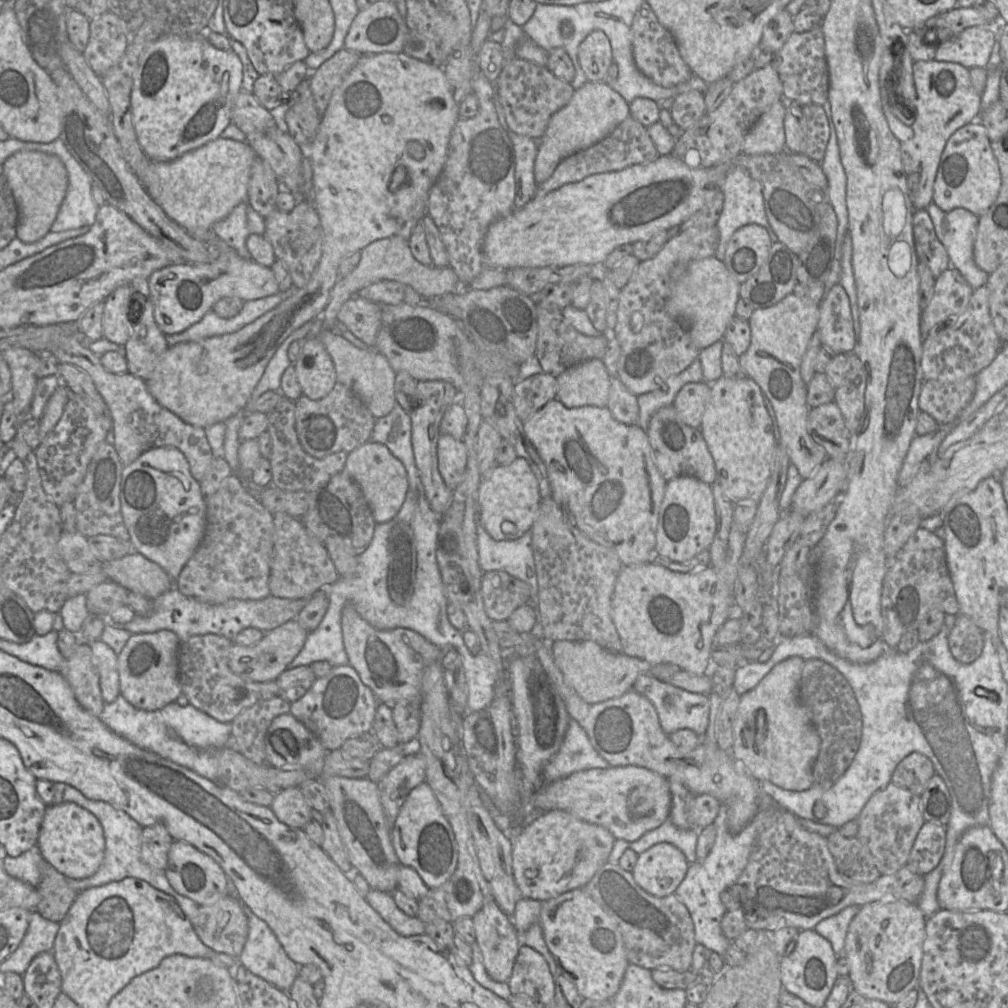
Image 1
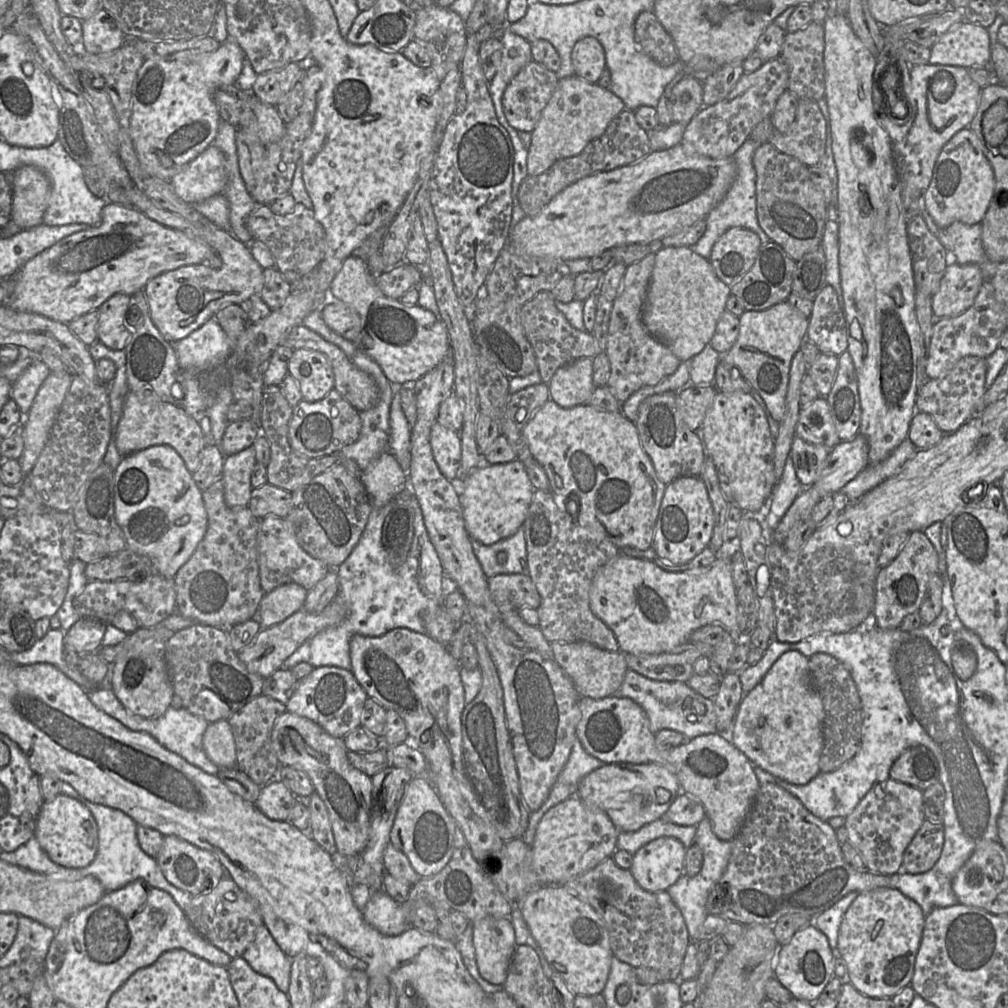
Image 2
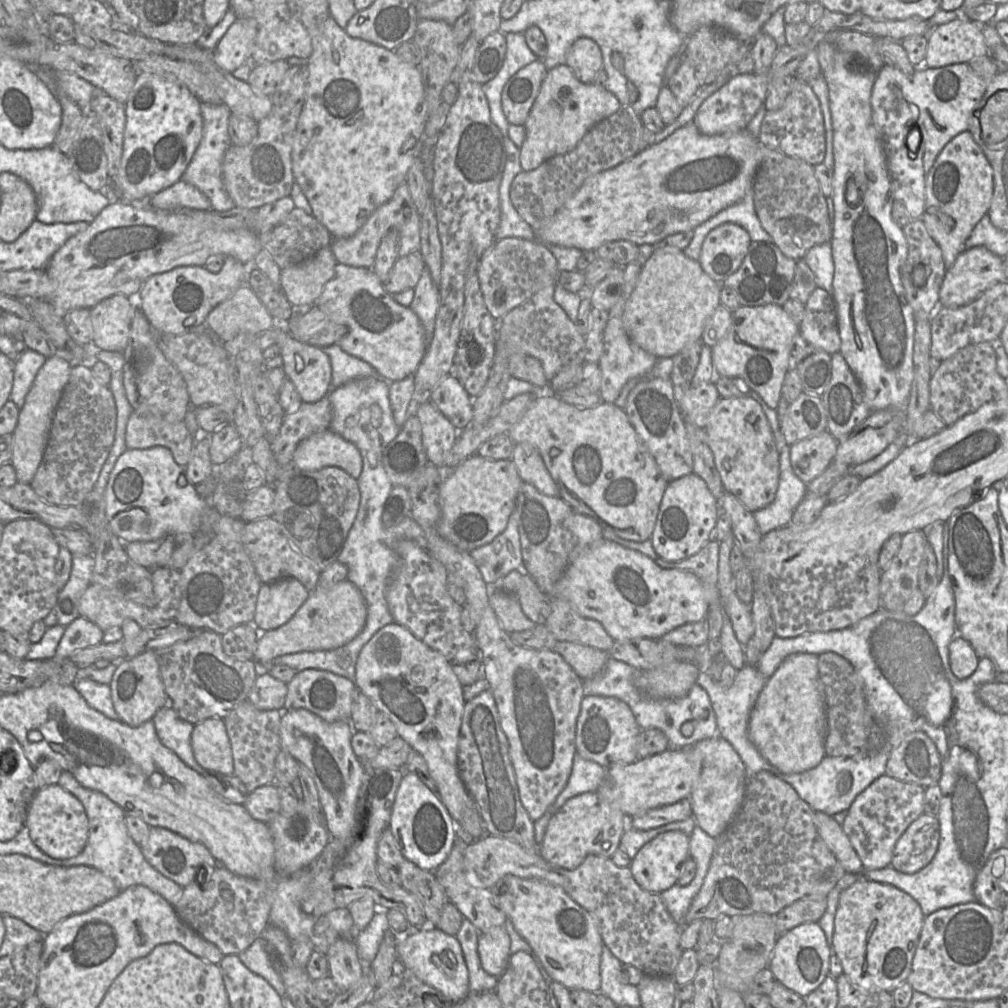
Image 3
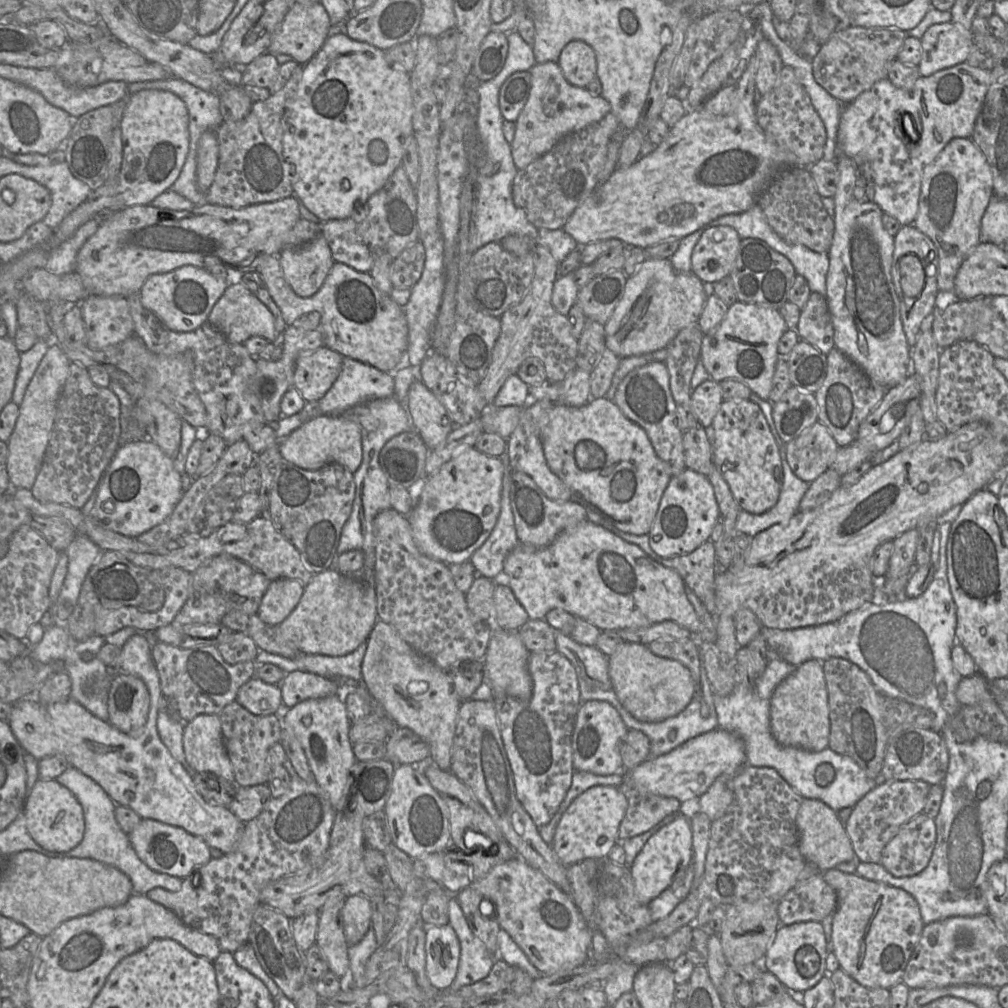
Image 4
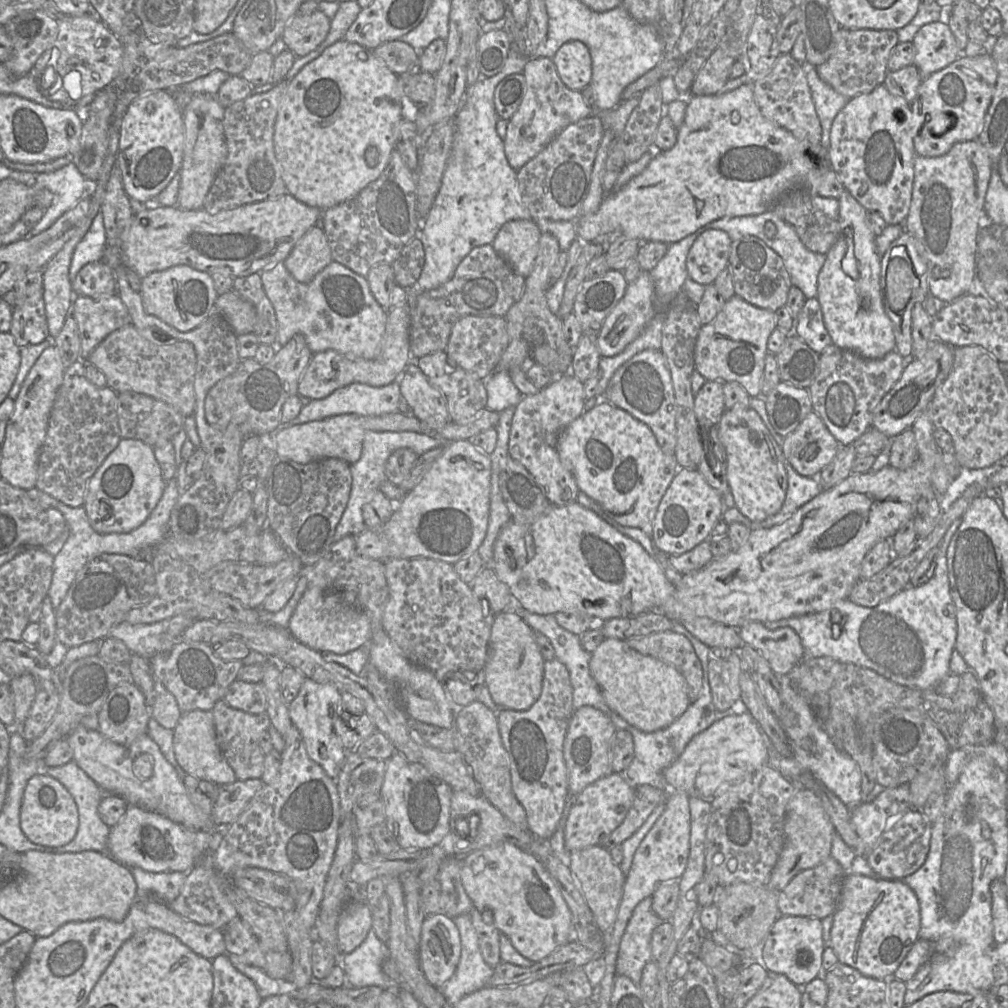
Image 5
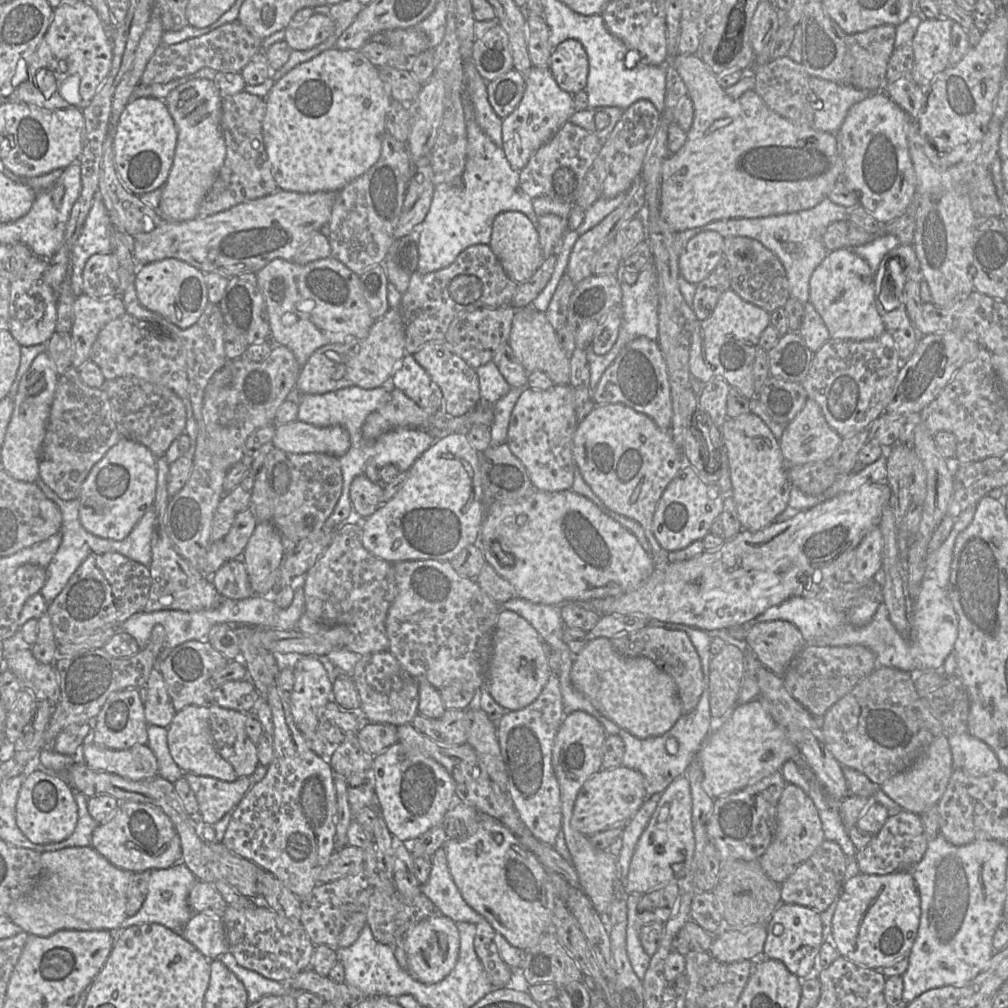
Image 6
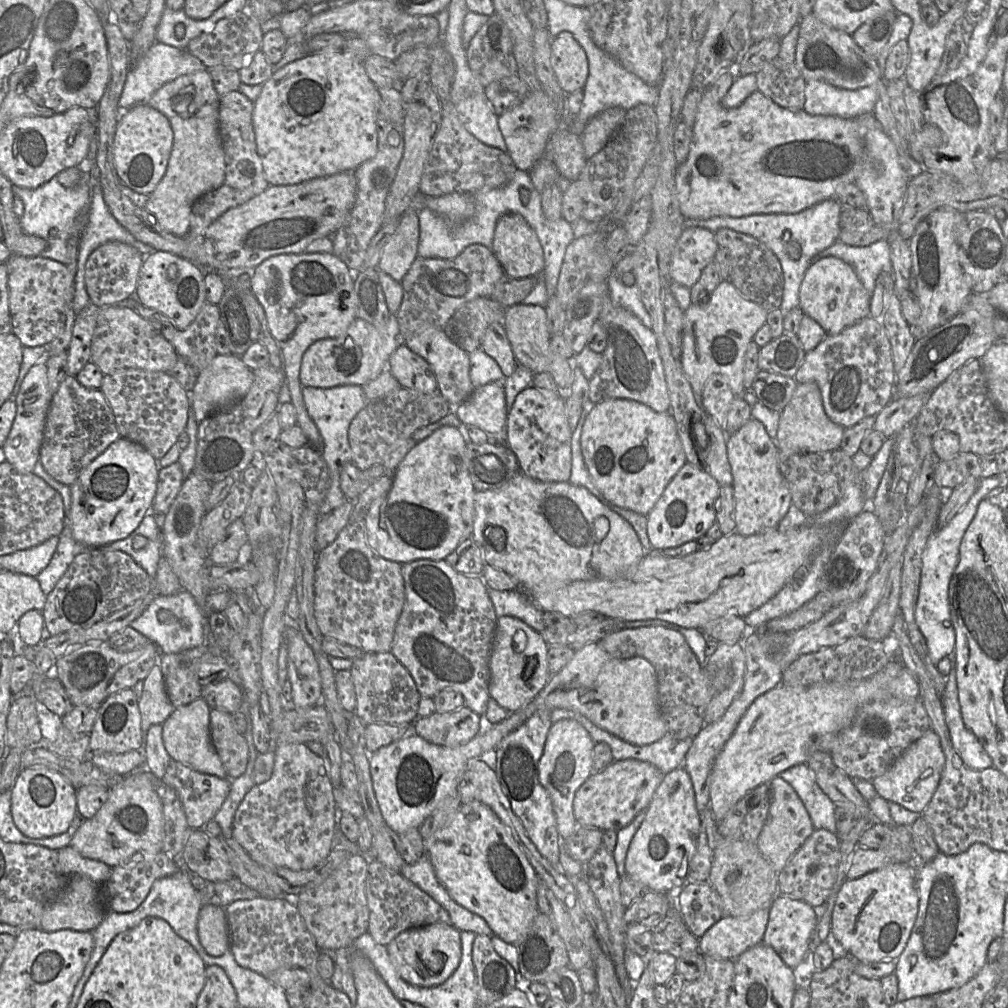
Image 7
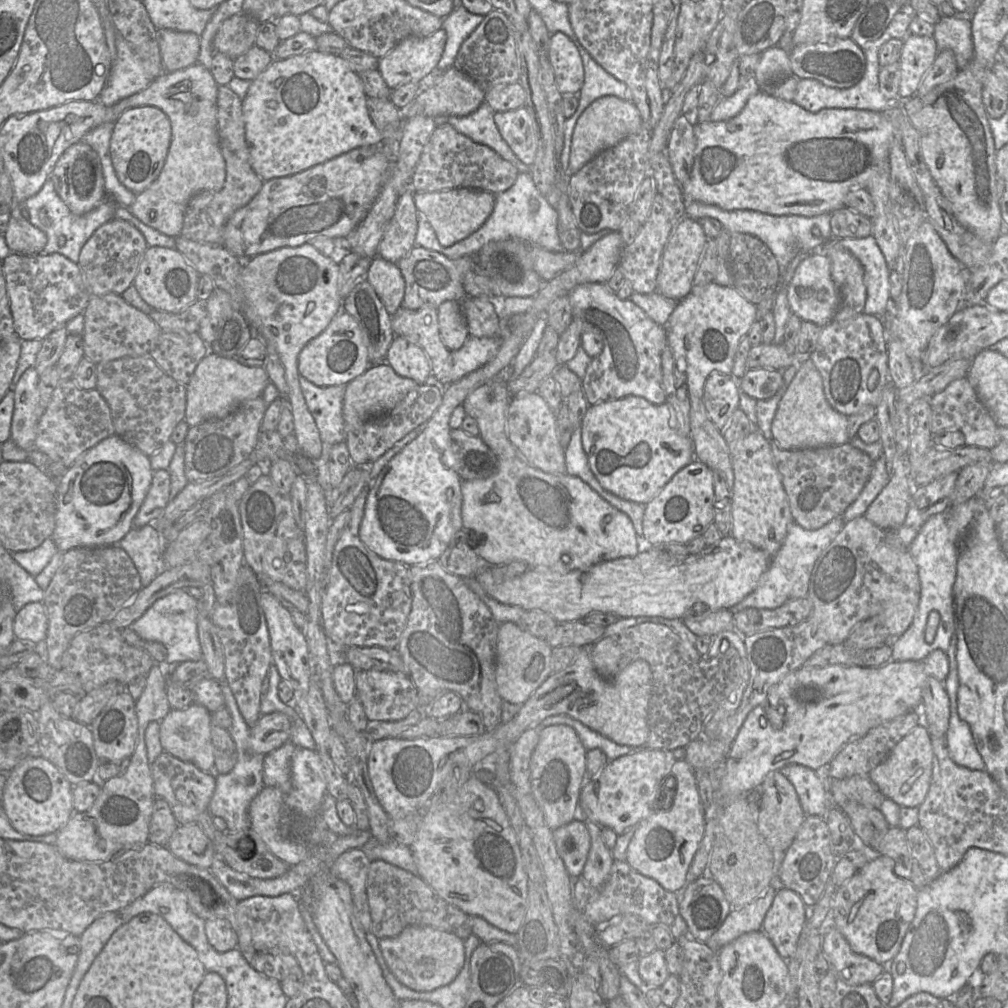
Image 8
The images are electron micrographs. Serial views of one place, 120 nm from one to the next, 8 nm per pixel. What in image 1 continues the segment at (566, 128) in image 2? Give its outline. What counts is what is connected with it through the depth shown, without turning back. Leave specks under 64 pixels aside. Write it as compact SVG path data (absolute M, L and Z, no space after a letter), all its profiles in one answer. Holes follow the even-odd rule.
M587 81L576 89L567 105L552 115L542 136L534 163L536 183L545 182L563 159L603 140L629 115L629 103L604 82Z

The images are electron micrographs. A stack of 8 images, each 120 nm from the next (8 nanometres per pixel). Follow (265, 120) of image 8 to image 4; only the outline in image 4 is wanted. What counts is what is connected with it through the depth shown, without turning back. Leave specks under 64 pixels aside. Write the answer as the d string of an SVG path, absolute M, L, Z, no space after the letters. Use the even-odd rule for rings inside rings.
M344 31L329 35L321 49L303 66L303 75L294 99L285 112L285 131L283 135L283 156L289 164L293 196L321 222L346 219L363 205L370 196L380 190L393 172L402 166L402 157L409 137L414 136L414 106L411 92L410 74L400 68L393 68L386 61L386 52L366 42L351 39Z

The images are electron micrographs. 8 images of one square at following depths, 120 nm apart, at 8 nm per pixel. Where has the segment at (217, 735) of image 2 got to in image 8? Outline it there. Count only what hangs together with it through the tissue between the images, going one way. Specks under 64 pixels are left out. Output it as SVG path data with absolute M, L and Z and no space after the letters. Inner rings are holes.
M192 703L187 708L171 711L160 721L162 748L174 757L190 762L205 772L214 772L214 747L211 737L212 713L203 705Z

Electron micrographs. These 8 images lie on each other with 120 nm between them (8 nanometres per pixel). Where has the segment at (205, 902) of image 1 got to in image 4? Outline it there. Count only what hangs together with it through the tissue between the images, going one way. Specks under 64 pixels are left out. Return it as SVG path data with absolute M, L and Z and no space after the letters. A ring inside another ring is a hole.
M141 819L128 834L128 838L137 856L149 868L181 879L191 875L213 858L209 846L200 837L192 835L182 828L153 819Z

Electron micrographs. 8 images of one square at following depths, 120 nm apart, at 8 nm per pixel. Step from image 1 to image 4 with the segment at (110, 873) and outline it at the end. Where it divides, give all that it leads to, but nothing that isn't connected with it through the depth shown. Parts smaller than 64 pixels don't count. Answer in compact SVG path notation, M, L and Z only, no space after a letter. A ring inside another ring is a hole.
M68 766L68 768L66 768L65 771L56 778L56 780L58 783L69 789L70 792L74 795L74 797L82 806L85 826L84 835L81 842L72 850L68 852L60 852L59 856L50 856L50 855L46 856L53 858L58 857L88 858L115 867L128 876L133 886L133 892L137 894L145 895L149 890L157 887L163 888L171 892L177 892L181 889L183 879L176 876L156 872L151 868L149 868L144 862L140 860L140 858L137 856L135 850L133 849L130 843L128 834L126 834L121 829L121 827L116 821L115 818L116 804L98 783L96 783L93 779L86 776L81 771L72 766Z

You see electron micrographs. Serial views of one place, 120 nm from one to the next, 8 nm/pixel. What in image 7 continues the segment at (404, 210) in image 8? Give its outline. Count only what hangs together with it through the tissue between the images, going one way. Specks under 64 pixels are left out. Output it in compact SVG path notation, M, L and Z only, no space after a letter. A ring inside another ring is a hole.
M409 209L399 218L395 232L384 246L378 270L401 282L417 257L418 243L418 211Z

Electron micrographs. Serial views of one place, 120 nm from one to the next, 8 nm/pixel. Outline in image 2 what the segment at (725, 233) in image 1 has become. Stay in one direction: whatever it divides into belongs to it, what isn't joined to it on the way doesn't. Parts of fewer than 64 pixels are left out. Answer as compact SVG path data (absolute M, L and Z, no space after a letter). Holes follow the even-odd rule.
M748 138L734 153L732 159L736 165L735 179L727 191L723 200L714 207L706 216L706 230L698 242L690 247L697 254L709 260L712 247L715 242L730 228L742 227L753 231L758 235L760 241L763 244L768 244L771 239L765 234L760 227L757 214L756 214L756 174L753 167L753 154L755 150L760 146L757 142Z

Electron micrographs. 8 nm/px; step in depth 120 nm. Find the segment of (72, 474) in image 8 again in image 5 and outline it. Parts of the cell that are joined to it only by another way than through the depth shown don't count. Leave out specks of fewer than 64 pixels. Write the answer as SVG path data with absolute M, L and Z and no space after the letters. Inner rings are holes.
M121 438L118 446L108 455L88 482L84 509L90 526L100 534L129 533L137 529L147 520L158 504L166 483L151 446L140 440Z

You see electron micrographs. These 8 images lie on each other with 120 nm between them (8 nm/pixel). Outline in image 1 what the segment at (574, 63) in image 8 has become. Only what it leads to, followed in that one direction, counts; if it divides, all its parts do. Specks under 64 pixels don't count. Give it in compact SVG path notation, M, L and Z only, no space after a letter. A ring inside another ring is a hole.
M594 30L582 40L578 61L588 82L604 82L613 58L609 39L603 31Z

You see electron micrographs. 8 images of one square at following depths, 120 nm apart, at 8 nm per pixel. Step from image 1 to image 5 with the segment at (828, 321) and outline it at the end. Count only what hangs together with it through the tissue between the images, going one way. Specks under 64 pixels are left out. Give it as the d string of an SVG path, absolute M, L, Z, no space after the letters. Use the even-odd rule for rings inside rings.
M816 297L805 300L795 320L793 333L818 354L832 343Z

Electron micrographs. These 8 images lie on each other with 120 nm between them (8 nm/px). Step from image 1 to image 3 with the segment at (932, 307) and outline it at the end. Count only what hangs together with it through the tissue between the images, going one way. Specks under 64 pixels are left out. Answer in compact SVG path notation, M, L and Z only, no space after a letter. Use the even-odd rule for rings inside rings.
M984 246L965 249L955 262L947 268L939 293L939 305L956 308L966 305L978 298L991 286L1006 281L1003 258L994 254Z

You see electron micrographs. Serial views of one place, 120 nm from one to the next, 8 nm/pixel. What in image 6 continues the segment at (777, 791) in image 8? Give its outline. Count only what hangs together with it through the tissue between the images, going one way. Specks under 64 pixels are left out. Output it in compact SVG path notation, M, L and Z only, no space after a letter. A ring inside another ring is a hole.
M787 783L777 804L774 837L758 863L770 879L781 884L801 863L810 858L824 840L822 823L813 801L800 787Z

